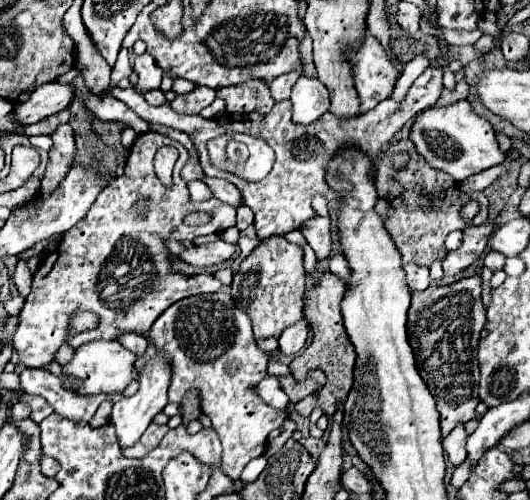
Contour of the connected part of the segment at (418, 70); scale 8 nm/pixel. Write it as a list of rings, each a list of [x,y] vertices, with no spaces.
[[[426,54],[419,55],[406,64],[393,90],[391,98],[396,102],[401,102],[406,96],[411,84],[428,66],[429,60]]]

